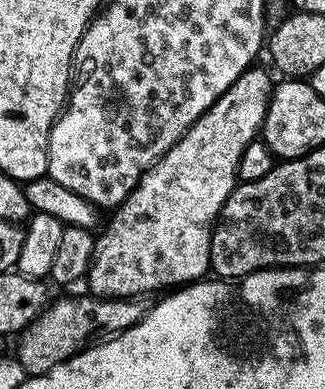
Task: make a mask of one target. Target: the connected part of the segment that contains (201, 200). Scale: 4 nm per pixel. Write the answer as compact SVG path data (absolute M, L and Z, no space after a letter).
M250 67L243 75L239 75L239 79L235 79L235 83L231 83L231 87L223 91L219 99L215 99L213 106L206 113L201 113L196 123L141 176L141 180L129 192L129 198L116 206L109 226L100 230L93 246L93 262L87 274L88 292L92 296L137 299L142 296L140 293L184 287L202 280L210 272L211 230L217 223L225 200L239 184L238 165L243 151L260 134L261 125L265 122L271 80L263 70L257 68Z

